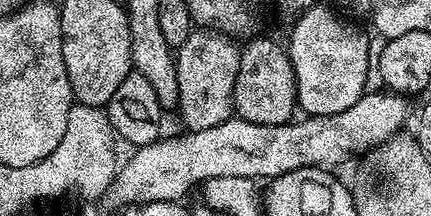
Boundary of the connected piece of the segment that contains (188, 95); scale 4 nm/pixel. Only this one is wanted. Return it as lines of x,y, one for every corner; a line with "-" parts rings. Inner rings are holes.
192,30
189,38
177,49
175,69
177,70
177,86
179,87
179,103
177,113
183,119
183,128
200,132
209,130
211,126
221,126
221,122
232,119
235,107
235,83
239,73
240,45
232,37
218,30

